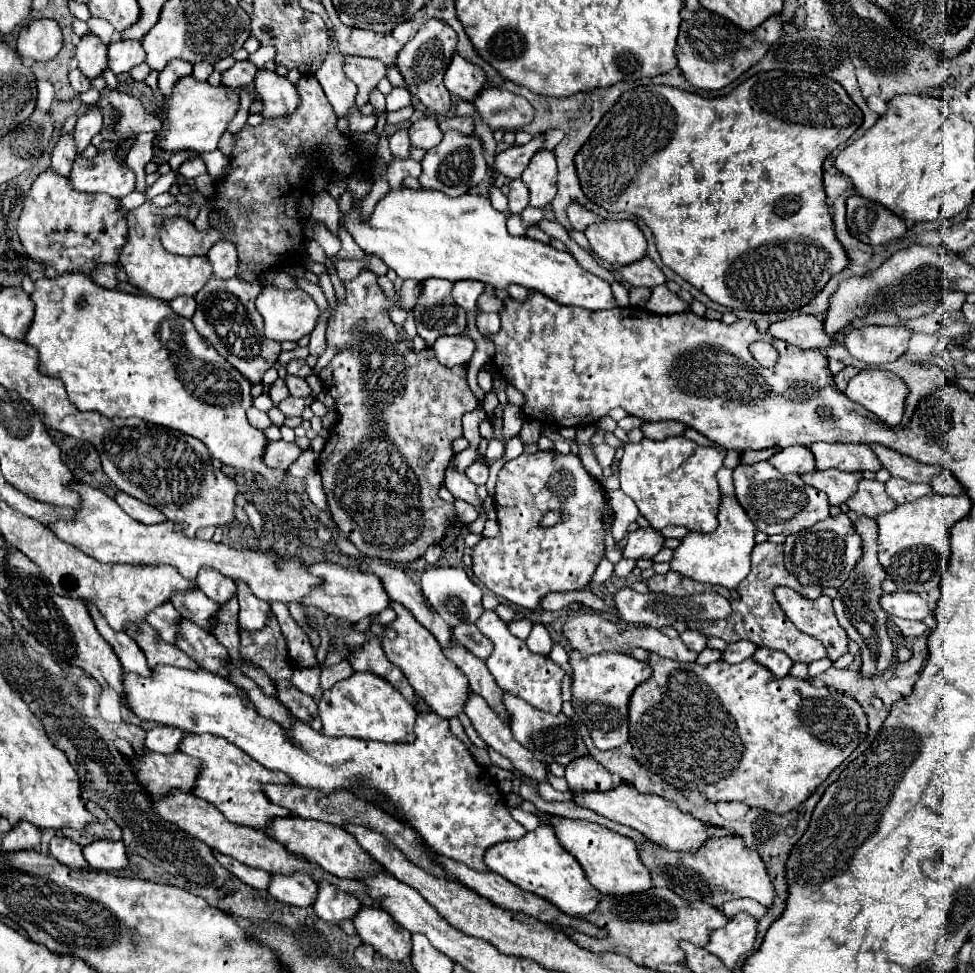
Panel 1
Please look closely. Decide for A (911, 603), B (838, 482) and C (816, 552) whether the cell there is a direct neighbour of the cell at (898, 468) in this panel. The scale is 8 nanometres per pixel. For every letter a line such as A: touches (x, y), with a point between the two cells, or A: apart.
A: apart
B: apart
C: apart

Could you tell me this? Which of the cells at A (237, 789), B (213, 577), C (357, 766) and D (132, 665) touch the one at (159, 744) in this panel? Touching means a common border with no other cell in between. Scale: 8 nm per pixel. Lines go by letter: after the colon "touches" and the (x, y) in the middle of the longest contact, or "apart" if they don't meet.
A: touches (181, 741)
B: apart
C: touches (173, 726)
D: apart

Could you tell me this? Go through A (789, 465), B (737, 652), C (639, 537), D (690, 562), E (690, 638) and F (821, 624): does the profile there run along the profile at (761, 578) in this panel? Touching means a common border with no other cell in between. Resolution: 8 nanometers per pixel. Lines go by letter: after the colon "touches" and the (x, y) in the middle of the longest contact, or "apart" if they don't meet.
A: apart
B: touches (744, 639)
C: apart
D: touches (749, 568)
E: touches (699, 630)
F: touches (790, 619)

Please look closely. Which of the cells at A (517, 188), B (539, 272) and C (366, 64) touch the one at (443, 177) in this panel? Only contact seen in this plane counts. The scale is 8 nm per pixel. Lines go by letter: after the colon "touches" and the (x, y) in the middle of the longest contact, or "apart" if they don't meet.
A: apart
B: touches (445, 193)
C: apart

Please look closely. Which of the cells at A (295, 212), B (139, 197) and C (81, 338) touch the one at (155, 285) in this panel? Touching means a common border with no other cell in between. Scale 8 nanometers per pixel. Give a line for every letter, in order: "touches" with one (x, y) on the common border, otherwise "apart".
A: touches (170, 251)
B: touches (138, 206)
C: touches (154, 297)

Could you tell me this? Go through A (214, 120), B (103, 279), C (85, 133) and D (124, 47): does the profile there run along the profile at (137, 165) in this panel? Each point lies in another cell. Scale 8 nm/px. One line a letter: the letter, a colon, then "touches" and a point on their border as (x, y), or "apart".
A: touches (153, 142)
B: apart
C: apart
D: apart

